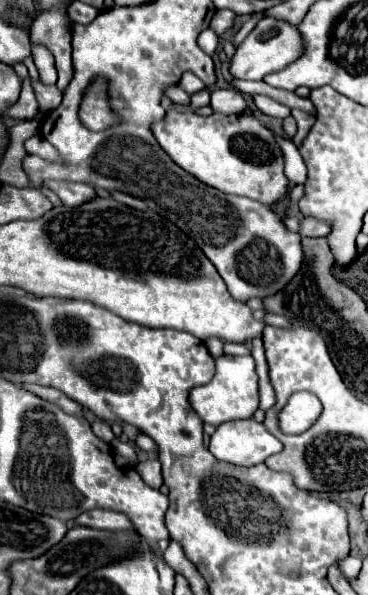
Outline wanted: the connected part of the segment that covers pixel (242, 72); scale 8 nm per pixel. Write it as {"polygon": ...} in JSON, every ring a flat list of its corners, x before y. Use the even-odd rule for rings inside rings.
{"polygon":[[265,16,231,58,231,74,241,80,263,80,265,74,279,72,287,64,295,62,303,54,303,48,303,36,297,26,287,24,285,20,275,20,273,16]]}

